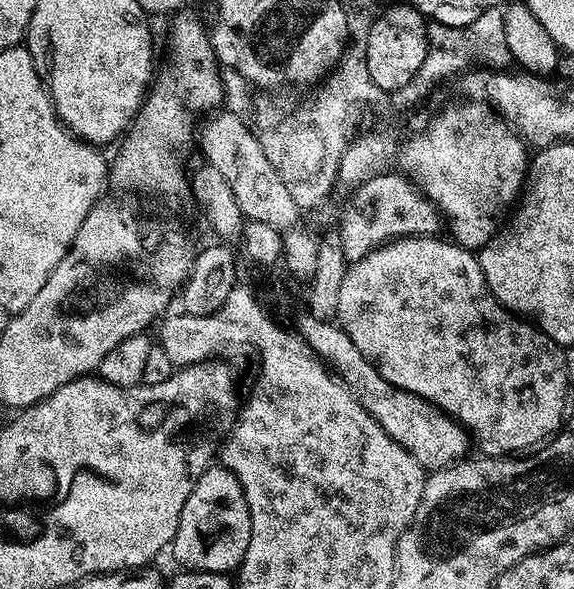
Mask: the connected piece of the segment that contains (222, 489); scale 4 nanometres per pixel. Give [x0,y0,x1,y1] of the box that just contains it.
[170,464,250,572]

